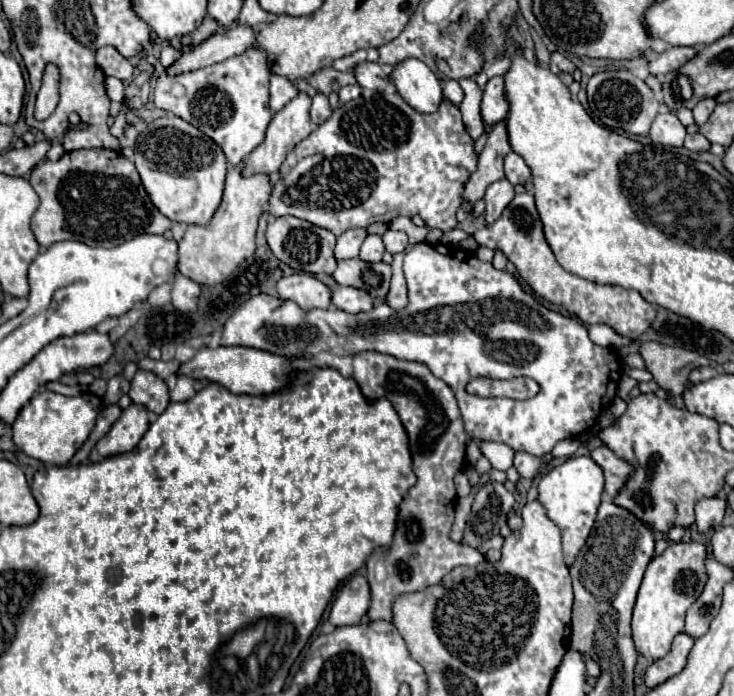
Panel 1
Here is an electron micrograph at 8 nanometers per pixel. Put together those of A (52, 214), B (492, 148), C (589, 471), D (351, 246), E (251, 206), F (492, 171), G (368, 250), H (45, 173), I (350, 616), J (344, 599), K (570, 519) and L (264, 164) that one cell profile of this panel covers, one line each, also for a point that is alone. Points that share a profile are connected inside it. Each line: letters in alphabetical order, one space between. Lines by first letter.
A H
B F
C K
D
E
G
I J
L

